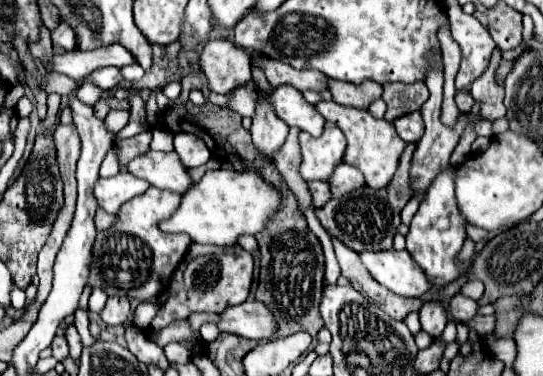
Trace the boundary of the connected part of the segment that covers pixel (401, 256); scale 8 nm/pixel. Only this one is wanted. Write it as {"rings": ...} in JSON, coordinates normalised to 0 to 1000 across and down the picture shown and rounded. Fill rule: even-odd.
{"rings":[[[750,665],[669,670],[665,691],[687,739],[735,787],[779,787],[794,761]]]}

